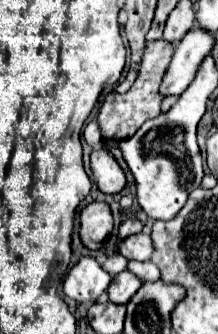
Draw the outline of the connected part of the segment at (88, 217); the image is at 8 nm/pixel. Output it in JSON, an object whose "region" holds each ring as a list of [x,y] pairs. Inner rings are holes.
{"region":[[[92,202],[80,212],[80,238],[90,250],[100,250],[112,234],[114,218],[106,202]]]}

